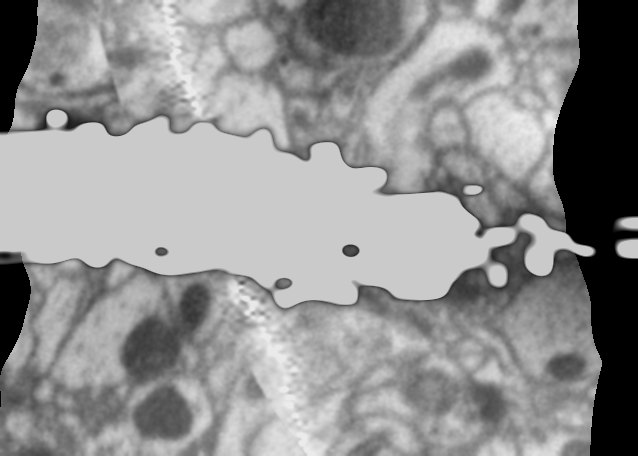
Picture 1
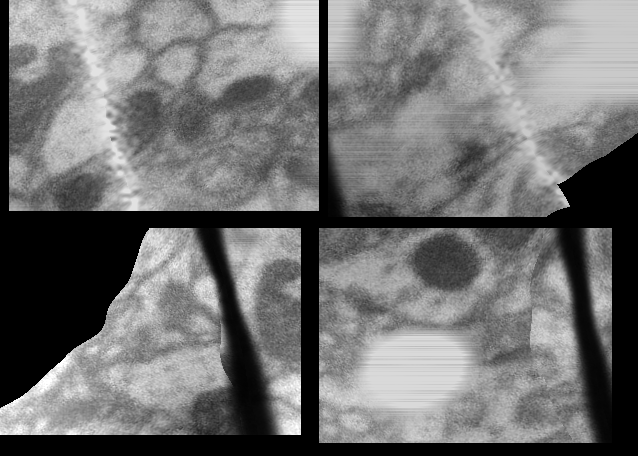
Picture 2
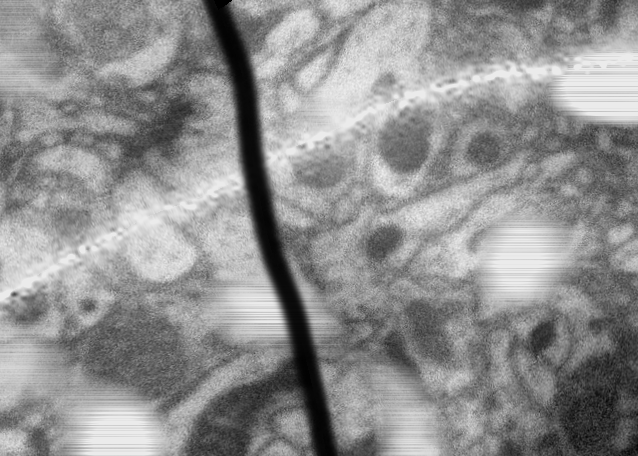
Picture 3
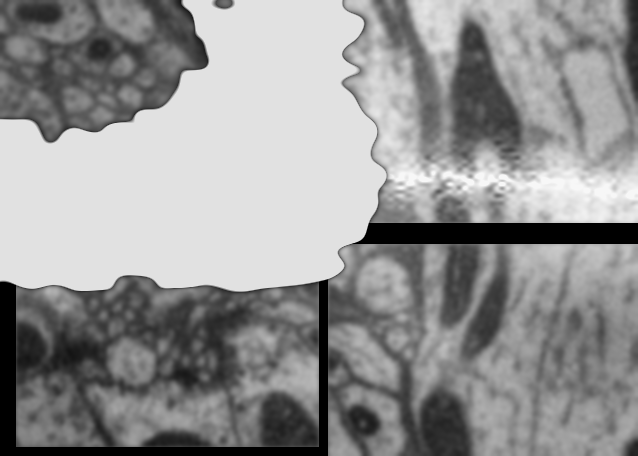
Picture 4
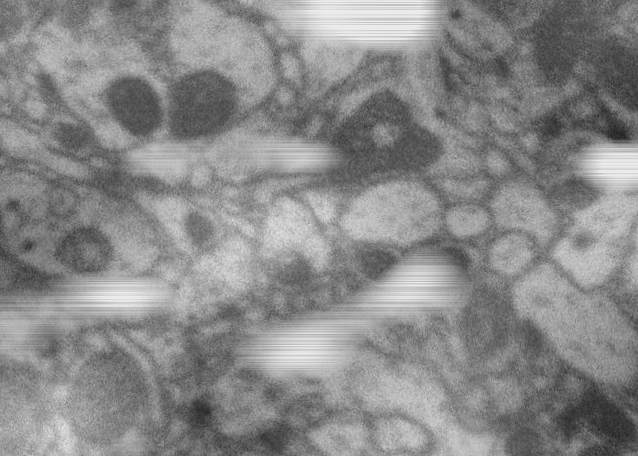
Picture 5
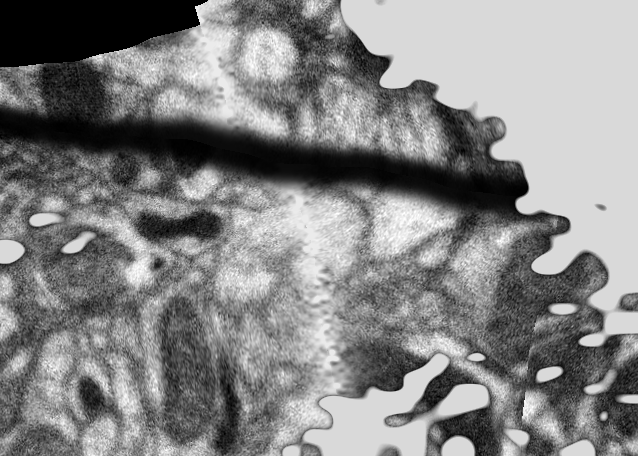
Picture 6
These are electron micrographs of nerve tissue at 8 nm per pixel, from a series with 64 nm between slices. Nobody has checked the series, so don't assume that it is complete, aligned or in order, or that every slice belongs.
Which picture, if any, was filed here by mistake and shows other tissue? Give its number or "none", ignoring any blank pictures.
4

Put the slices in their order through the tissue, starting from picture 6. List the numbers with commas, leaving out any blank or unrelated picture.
6, 3, 1, 5, 2

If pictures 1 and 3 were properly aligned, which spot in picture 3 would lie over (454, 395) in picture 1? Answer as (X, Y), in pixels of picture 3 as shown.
(494, 431)

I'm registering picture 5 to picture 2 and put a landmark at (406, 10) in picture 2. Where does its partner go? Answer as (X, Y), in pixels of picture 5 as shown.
(348, 291)

